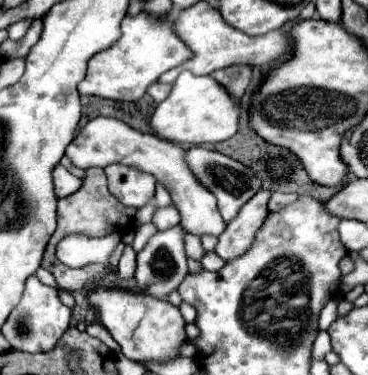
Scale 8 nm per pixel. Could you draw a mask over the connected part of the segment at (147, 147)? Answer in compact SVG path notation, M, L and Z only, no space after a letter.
M98 116L94 120L90 120L78 132L78 136L70 142L70 146L66 148L66 156L70 158L70 162L76 168L82 168L82 170L88 170L94 166L106 168L110 164L124 164L124 166L136 168L140 172L152 174L170 192L172 202L182 216L182 226L190 234L220 236L222 230L226 228L226 224L216 208L216 196L208 188L204 188L200 184L200 180L194 176L194 172L190 170L190 166L186 162L186 152L178 144L164 144L162 140L156 140L152 134L130 128L122 120Z

